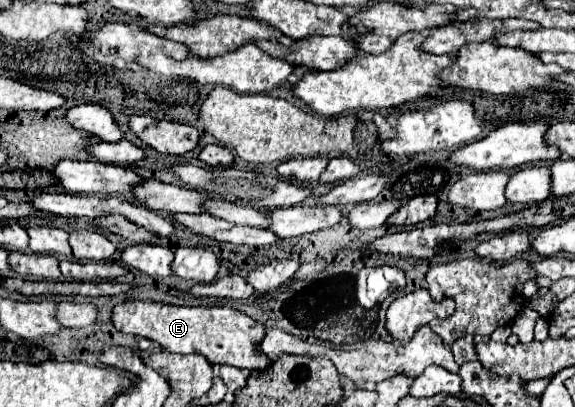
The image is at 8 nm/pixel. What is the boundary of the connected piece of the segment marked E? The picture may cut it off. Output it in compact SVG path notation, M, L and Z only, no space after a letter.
M125 301L125 303L113 307L111 321L113 321L115 329L119 329L121 333L151 339L151 341L159 343L163 349L169 349L171 353L201 353L213 365L215 363L233 365L239 369L253 371L253 369L265 369L271 363L267 355L257 351L257 345L265 337L265 327L261 323L257 323L255 319L251 319L231 307L177 307L177 305L167 305L167 303L157 303L157 301Z

